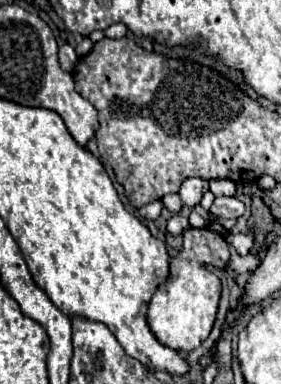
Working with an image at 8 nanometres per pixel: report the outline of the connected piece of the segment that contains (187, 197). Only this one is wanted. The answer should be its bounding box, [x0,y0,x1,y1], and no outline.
[180,178,208,208]

